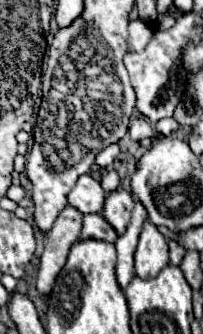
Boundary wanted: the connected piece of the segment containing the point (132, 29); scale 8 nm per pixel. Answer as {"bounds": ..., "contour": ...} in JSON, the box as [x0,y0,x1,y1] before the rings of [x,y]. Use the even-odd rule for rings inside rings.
{"bounds":[129,20,153,52],"contour":[[[141,20],[129,22],[129,52],[141,52],[153,34],[153,24],[145,24]]]}

